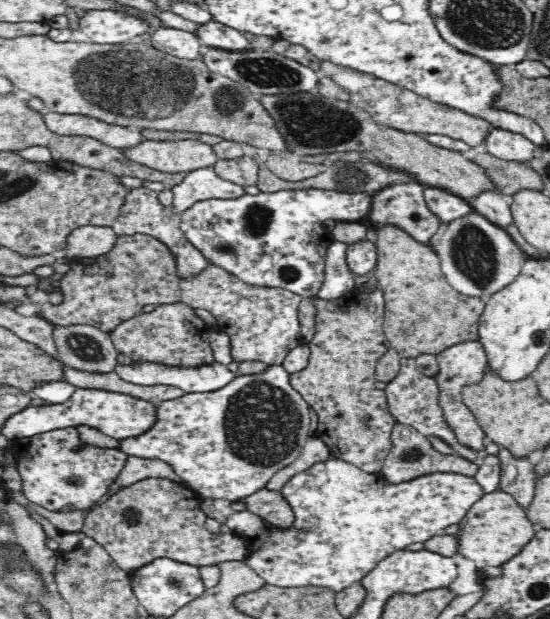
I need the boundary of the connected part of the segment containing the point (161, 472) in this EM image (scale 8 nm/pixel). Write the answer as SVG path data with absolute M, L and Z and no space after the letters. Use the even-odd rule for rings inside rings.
M129 456L124 468L118 474L118 478L108 488L107 494L111 496L117 494L120 489L144 480L144 478L167 478L188 487L188 483L184 483L184 479L181 479L168 463L160 459Z

